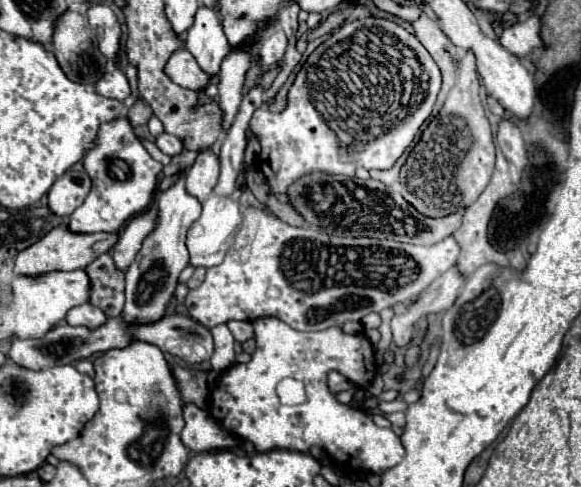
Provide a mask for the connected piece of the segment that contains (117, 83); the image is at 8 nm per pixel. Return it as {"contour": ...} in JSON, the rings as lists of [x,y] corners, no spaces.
{"contour":[[[115,68],[115,70],[109,70],[101,76],[101,80],[95,86],[95,92],[105,96],[105,98],[125,100],[131,94],[131,88],[129,88],[129,82],[127,82],[125,74],[119,68]]]}

